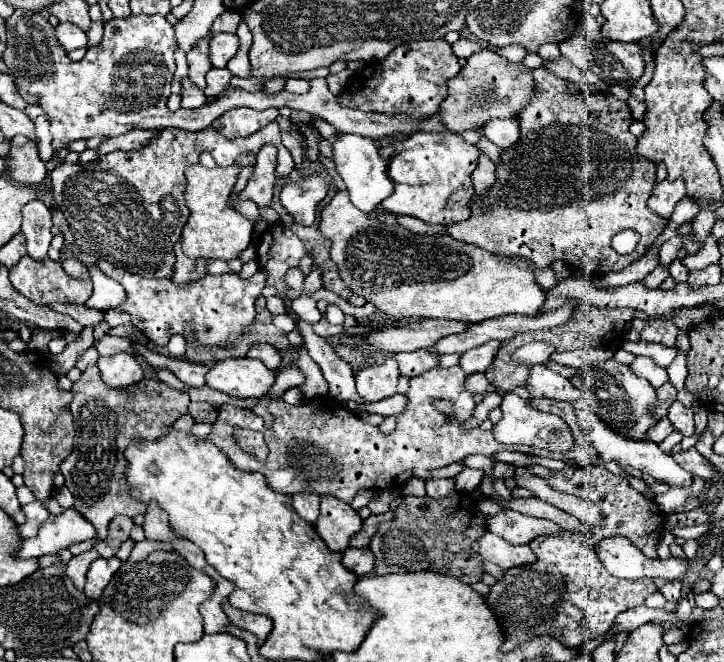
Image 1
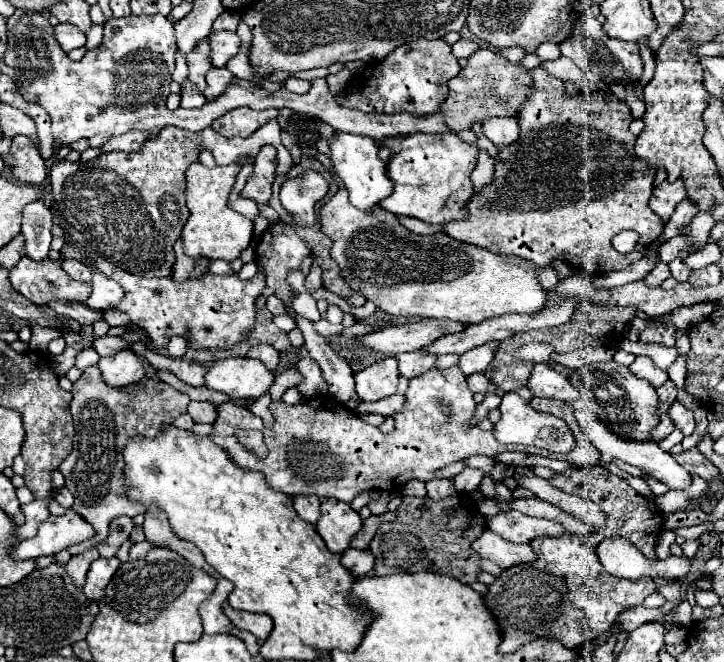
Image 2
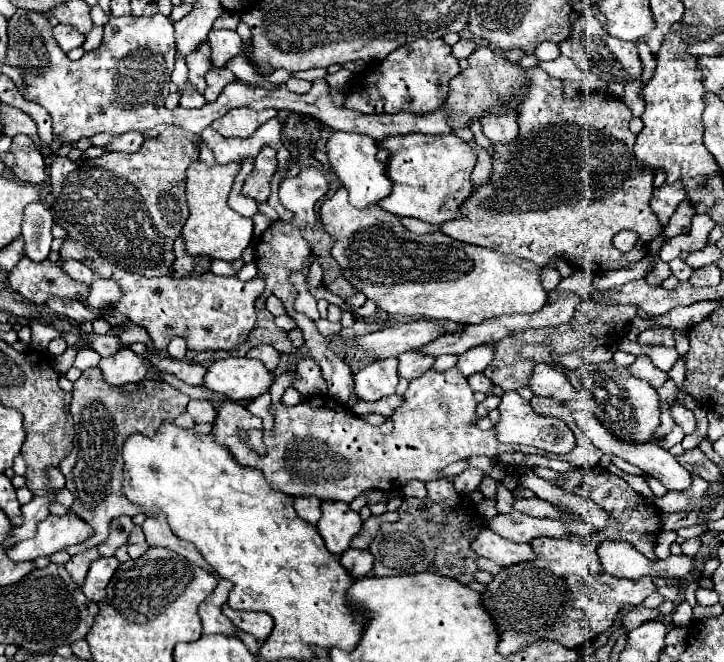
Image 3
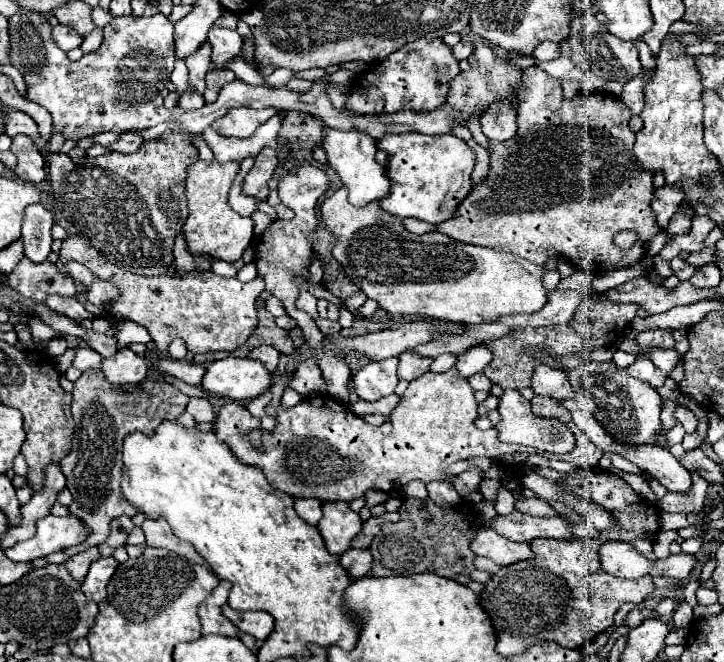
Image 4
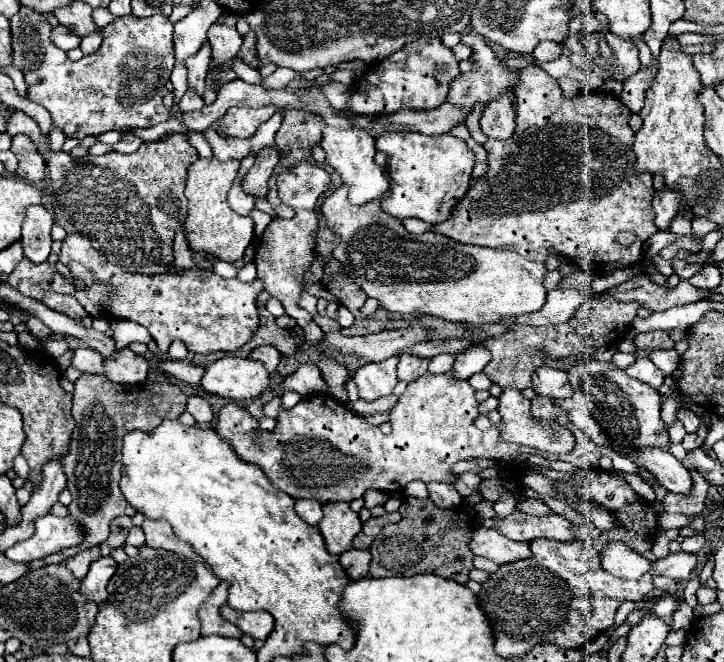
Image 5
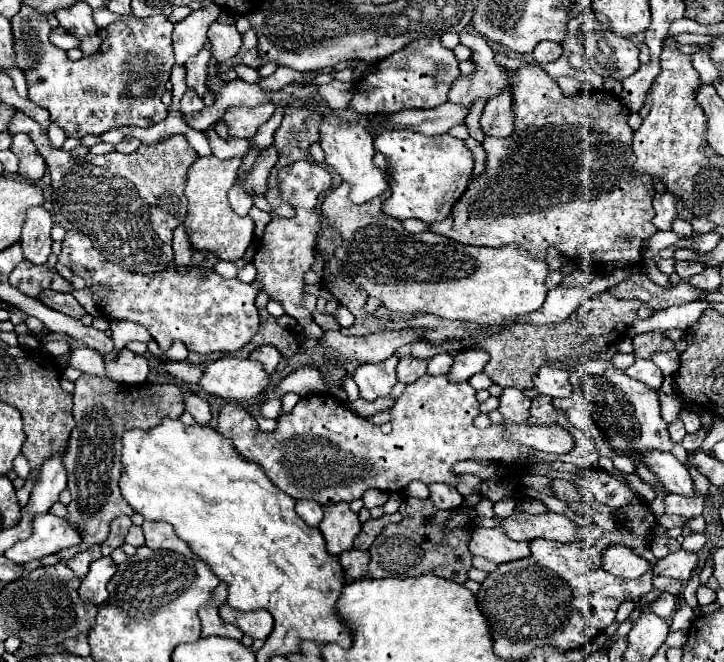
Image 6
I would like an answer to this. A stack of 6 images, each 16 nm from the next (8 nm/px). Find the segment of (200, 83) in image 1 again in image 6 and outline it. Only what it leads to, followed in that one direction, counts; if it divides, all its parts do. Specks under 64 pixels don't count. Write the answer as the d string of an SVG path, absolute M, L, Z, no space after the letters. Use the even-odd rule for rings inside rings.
M204 46L200 50L200 54L192 56L188 62L186 62L186 70L188 70L188 76L186 76L186 84L190 90L194 90L198 96L204 96L206 92L206 70L208 70L208 62L210 62L210 50L208 46Z

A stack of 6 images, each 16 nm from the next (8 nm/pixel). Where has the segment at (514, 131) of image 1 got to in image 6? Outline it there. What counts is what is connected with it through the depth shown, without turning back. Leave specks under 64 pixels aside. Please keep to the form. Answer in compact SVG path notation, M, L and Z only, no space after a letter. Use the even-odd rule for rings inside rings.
M500 92L492 100L488 100L480 118L480 126L486 136L508 138L512 134L514 112L510 112L510 92Z

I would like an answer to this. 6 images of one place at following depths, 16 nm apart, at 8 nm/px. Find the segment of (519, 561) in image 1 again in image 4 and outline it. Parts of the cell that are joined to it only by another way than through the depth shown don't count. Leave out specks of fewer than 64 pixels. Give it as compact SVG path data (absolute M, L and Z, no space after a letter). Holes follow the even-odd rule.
M480 528L480 532L474 536L470 548L474 550L474 554L490 558L498 566L508 566L508 564L516 564L516 562L534 558L530 544L510 542L508 538L498 536L498 532L492 532L490 528Z

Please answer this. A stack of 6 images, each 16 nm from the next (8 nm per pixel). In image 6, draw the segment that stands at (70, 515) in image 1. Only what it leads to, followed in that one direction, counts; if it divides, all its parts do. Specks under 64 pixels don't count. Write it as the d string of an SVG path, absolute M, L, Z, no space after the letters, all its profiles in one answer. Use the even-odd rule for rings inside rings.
M42 514L34 520L34 534L8 548L4 556L16 564L26 564L30 560L40 560L48 554L56 554L64 548L82 542L82 534L68 520L54 514Z

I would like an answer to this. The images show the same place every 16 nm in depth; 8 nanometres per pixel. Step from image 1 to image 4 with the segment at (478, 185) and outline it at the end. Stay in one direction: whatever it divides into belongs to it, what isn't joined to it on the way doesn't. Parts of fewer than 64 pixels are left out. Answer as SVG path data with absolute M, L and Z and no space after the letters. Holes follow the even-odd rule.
M474 140L468 142L474 150L476 150L476 166L474 166L474 172L472 172L472 180L474 184L480 184L488 178L488 172L490 172L490 154L486 148L478 146Z

